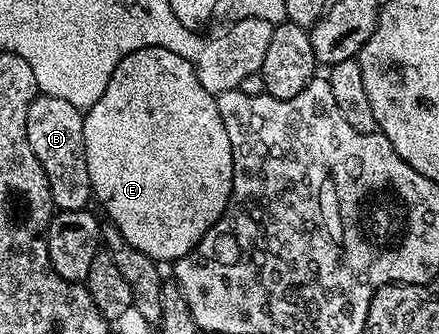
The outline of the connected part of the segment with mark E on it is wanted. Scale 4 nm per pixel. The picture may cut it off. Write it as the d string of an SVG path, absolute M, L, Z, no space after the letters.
M146 47L129 53L129 57L122 59L117 69L113 69L109 85L105 85L105 93L101 93L101 97L93 106L86 108L83 124L91 190L97 203L99 199L100 205L107 210L106 218L119 230L121 237L125 237L125 241L129 241L133 249L141 249L141 253L156 261L174 261L188 255L203 240L209 228L222 217L233 189L233 149L229 145L229 133L225 133L225 121L221 121L216 96L210 95L205 85L197 81L194 62L185 57L177 57L177 53L160 47Z

